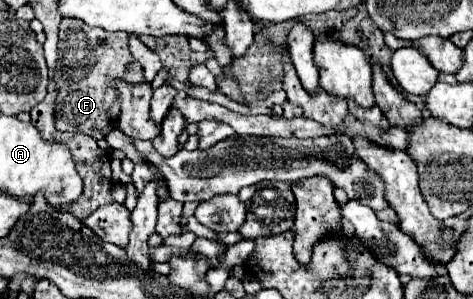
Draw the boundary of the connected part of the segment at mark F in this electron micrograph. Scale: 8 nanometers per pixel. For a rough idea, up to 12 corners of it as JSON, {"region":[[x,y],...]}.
{"region":[[63,18],[57,130],[115,128],[115,78],[143,82],[125,32]]}

